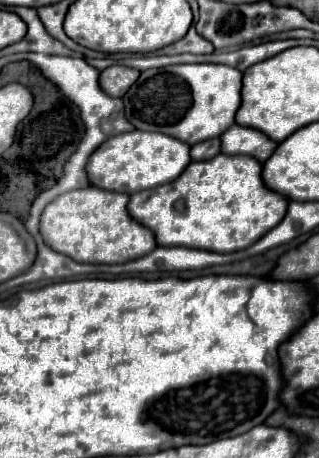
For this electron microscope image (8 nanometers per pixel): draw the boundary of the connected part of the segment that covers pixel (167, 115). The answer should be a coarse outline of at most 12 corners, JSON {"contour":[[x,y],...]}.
{"contour":[[237,68],[143,70],[123,96],[137,130],[193,146],[241,104]]}

